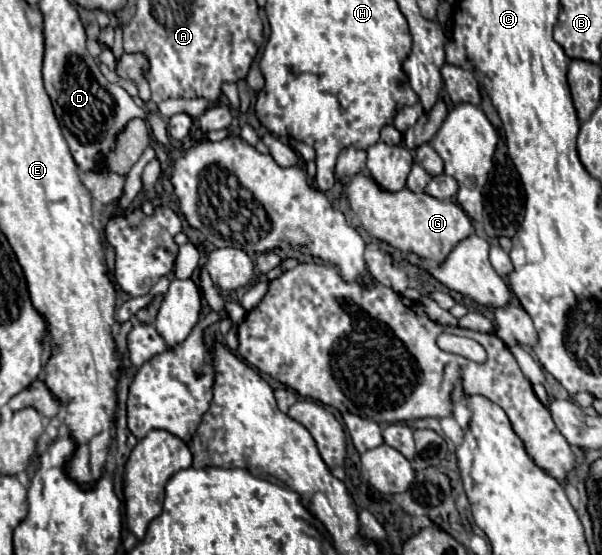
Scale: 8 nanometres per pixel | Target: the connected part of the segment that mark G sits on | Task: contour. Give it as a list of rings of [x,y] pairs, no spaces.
[[[358,175],[348,181],[348,201],[362,227],[376,239],[406,251],[416,253],[422,259],[442,263],[458,241],[474,233],[470,217],[464,209],[452,201],[440,201],[426,193],[410,193],[402,189],[398,193],[382,191],[368,175]]]

